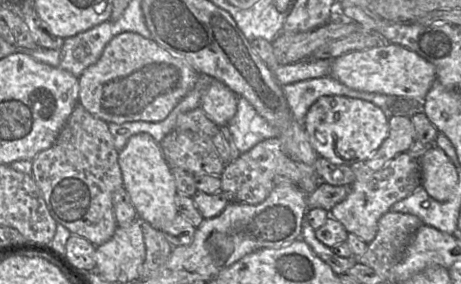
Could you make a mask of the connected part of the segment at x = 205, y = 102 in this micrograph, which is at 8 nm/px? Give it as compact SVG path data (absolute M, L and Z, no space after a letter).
M214 79L205 89L199 107L219 127L226 127L237 111L238 98L223 82Z

